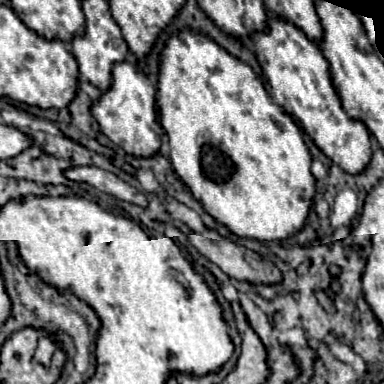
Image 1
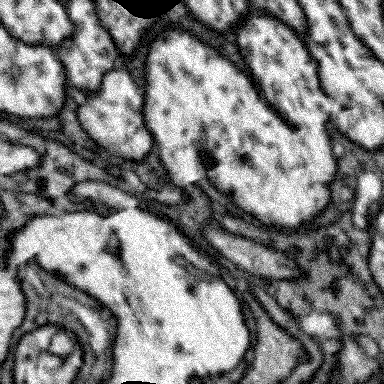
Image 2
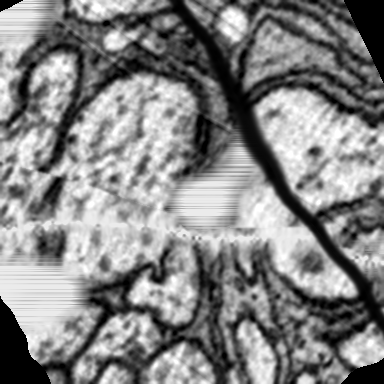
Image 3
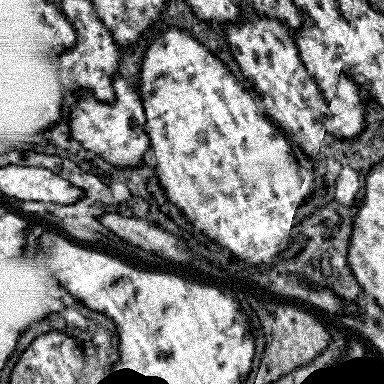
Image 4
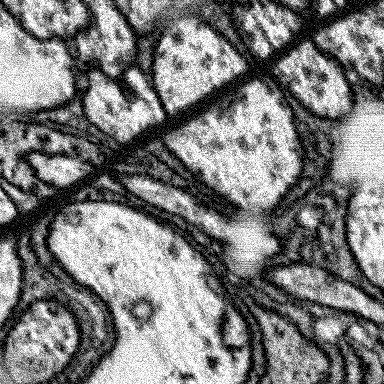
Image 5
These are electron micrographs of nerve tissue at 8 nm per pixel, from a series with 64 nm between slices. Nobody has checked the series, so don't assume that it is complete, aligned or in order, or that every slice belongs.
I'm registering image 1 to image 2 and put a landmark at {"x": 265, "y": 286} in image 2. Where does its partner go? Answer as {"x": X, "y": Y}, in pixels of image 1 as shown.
{"x": 257, "y": 296}

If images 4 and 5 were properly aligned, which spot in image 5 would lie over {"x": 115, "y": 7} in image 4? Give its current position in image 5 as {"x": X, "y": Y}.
{"x": 132, "y": 2}

